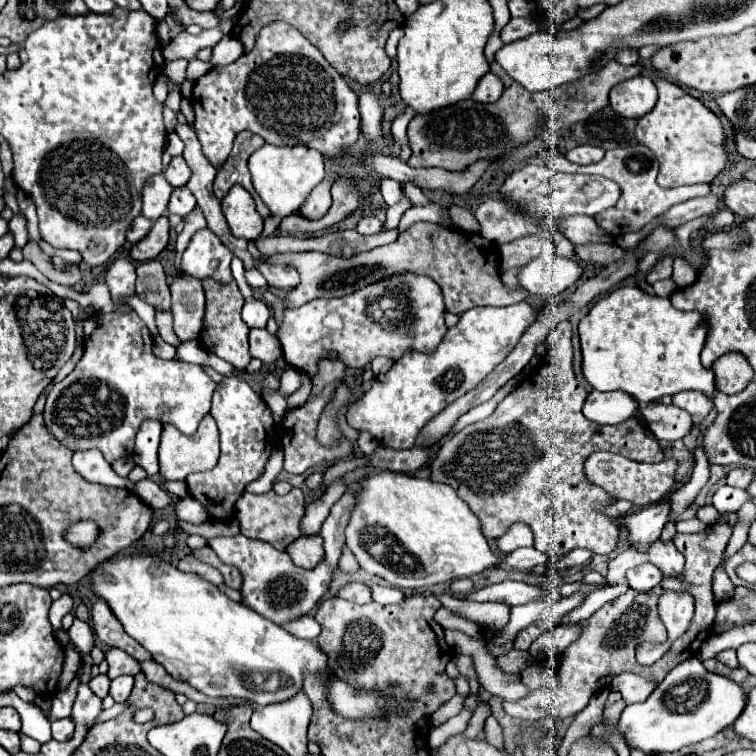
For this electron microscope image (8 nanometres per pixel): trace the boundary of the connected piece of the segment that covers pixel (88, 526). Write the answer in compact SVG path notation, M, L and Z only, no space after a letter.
M80 521L76 525L70 525L70 529L66 531L66 537L74 541L78 547L90 547L96 535L98 535L98 527L96 523L90 523L90 521Z

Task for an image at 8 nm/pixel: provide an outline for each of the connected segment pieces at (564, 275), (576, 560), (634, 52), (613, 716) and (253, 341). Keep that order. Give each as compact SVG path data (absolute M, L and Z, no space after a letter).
M534 235L542 241L542 251L540 251L540 257L536 257L534 261L530 261L528 265L524 265L520 271L518 271L518 283L532 295L540 295L540 297L556 297L556 295L562 295L564 291L568 291L582 275L582 267L574 261L574 259L568 259L568 257L558 257L554 251L552 251L552 245L544 245L544 239L540 235Z
M572 549L568 555L564 555L564 559L556 561L556 567L558 569L572 569L572 567L586 563L590 557L592 557L590 549Z
M622 49L616 54L615 59L626 66L636 64L638 61L638 49Z
M623 699L619 700L616 703L609 704L605 707L603 712L603 717L608 719L608 723L610 723L610 727L615 728L616 723L620 717L621 712L626 707L626 703Z
M250 329L250 355L262 363L274 363L280 357L280 343L266 329Z

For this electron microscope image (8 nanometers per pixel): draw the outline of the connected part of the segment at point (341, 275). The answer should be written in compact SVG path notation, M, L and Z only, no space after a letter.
M414 223L394 243L358 253L350 259L332 257L318 251L272 255L272 263L292 265L300 273L300 285L290 289L290 293L286 295L288 309L300 307L320 297L326 297L326 299L342 297L360 287L376 283L378 279L386 279L402 271L418 271L420 275L430 275L436 283L440 283L446 307L448 311L454 311L454 313L464 313L476 305L502 307L502 305L514 305L524 301L528 297L524 289L508 291L502 285L500 275L494 267L496 261L498 261L496 243L486 243L486 239L482 239L480 235L450 231L436 223Z

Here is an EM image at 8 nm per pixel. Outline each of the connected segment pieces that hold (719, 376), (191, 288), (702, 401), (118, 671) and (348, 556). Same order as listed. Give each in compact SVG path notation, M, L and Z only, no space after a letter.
M726 353L714 361L716 389L722 393L740 393L752 381L752 367L742 353Z
M176 279L170 285L174 333L178 339L198 339L204 327L204 289L196 279Z
M682 391L674 395L672 403L678 407L684 407L692 415L694 425L698 425L710 413L710 407L712 407L712 401L706 399L706 395L702 395L700 391Z
M110 649L106 653L106 661L108 661L108 677L110 679L116 679L120 675L138 675L138 673L142 673L140 663L122 649Z
M348 547L342 549L342 559L338 565L340 565L340 571L346 575L354 575L358 571L358 563L356 563L356 559L352 559L352 553L348 551Z

